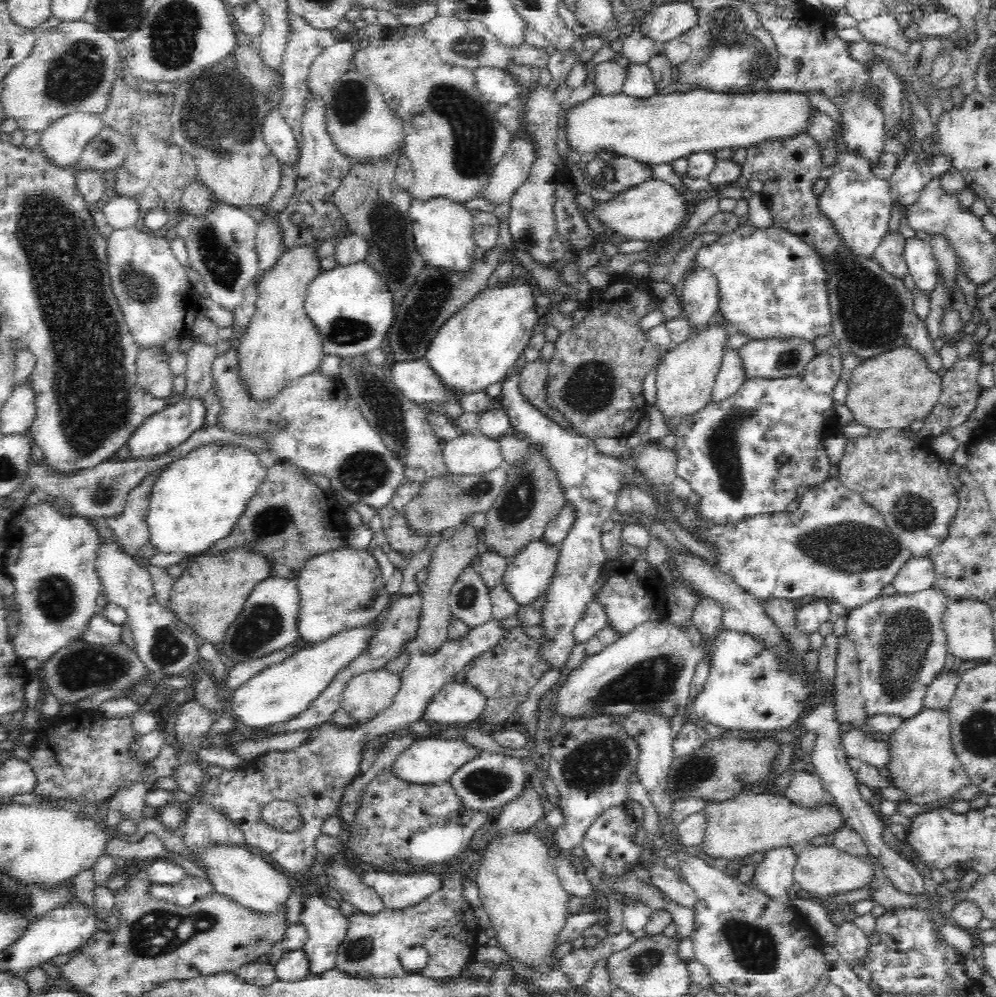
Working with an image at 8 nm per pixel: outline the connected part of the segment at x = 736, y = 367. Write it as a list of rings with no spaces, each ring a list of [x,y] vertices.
[[[730,349],[725,353],[720,373],[716,376],[712,402],[725,399],[728,396],[738,392],[740,386],[747,380],[746,370],[744,369],[744,360],[741,353]]]

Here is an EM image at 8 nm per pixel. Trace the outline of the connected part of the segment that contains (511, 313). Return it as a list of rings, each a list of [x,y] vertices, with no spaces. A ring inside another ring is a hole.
[[[518,274],[494,288],[478,291],[461,309],[453,312],[435,332],[425,360],[449,388],[480,392],[508,377],[508,370],[522,356],[538,324],[537,288],[530,276]]]

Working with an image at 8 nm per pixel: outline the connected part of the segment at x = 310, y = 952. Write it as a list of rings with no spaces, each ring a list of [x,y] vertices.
[[[313,892],[304,898],[299,913],[299,922],[307,930],[307,939],[303,946],[303,951],[309,958],[309,973],[322,974],[332,968],[336,968],[336,956],[339,944],[342,944],[348,928],[348,919],[338,910],[330,908],[325,902],[323,893]]]

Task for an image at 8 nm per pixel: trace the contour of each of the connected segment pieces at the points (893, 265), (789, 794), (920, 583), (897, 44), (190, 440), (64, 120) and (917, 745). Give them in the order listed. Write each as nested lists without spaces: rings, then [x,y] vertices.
[[[888,229],[872,256],[886,271],[903,278],[908,273],[903,257],[905,244],[906,239],[900,235],[899,231],[892,232]]]
[[[798,772],[788,782],[788,787],[782,794],[795,805],[810,808],[822,804],[825,793],[823,782],[818,775]]]
[[[911,555],[898,569],[892,585],[896,593],[913,593],[932,588],[934,581],[935,570],[929,555]]]
[[[884,12],[881,16],[857,23],[862,36],[868,42],[904,52],[910,46],[910,39],[904,34],[900,22]]]
[[[210,427],[200,429],[193,432],[182,444],[179,444],[172,452],[164,454],[164,456],[158,456],[156,460],[131,460],[131,458],[123,461],[115,459],[102,462],[94,468],[86,468],[78,472],[78,475],[70,476],[68,479],[56,479],[54,473],[49,470],[49,466],[43,464],[43,460],[37,458],[30,460],[30,468],[28,468],[29,478],[27,482],[12,496],[11,500],[13,510],[24,508],[26,502],[26,496],[30,493],[40,493],[43,497],[64,495],[78,516],[94,517],[94,518],[110,518],[111,516],[119,515],[124,508],[125,500],[128,492],[138,486],[142,482],[142,478],[146,478],[150,471],[153,471],[156,467],[168,466],[172,461],[186,456],[187,452],[199,447],[206,443],[234,443],[238,445],[244,445],[244,447],[250,449],[253,453],[258,453],[261,450],[261,440],[255,440],[255,438],[247,438],[247,436],[236,436],[227,430],[221,428]]]
[[[71,112],[52,121],[41,132],[39,146],[56,165],[74,165],[83,155],[88,142],[98,136],[106,125],[101,114]]]
[[[923,708],[912,718],[903,719],[901,725],[893,733],[888,734],[888,740],[892,753],[888,770],[892,776],[893,786],[904,790],[910,802],[924,806],[938,800],[950,800],[970,783],[967,772],[953,750],[947,709]]]

